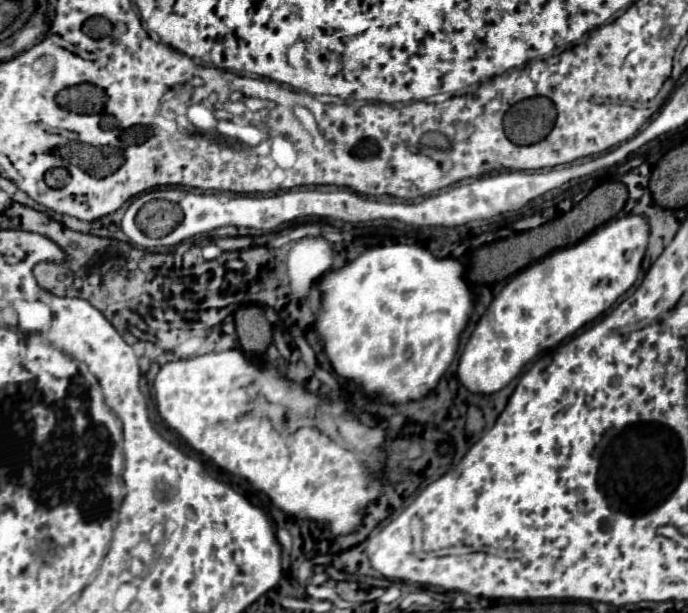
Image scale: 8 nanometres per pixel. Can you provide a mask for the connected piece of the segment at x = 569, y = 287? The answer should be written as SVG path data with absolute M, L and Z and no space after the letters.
M626 215L606 223L596 229L592 235L582 239L580 243L558 249L542 261L526 267L516 273L504 289L492 299L488 311L476 323L458 365L458 379L464 381L464 387L472 393L496 393L506 387L514 377L518 377L526 363L530 363L538 353L550 349L574 335L580 327L594 321L598 315L608 311L628 289L635 284L640 271L640 263L646 253L650 235L648 217L644 215Z

